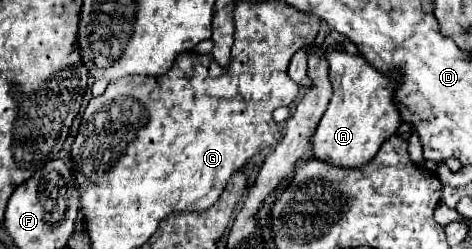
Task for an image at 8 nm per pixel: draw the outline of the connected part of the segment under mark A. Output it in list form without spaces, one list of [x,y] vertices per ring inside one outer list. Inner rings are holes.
[[[329,51],[327,63],[333,97],[311,139],[313,155],[327,163],[335,163],[337,167],[361,167],[401,125],[401,115],[395,103],[395,89],[401,75],[397,71],[387,75],[377,67],[371,67],[363,55],[347,51]]]

